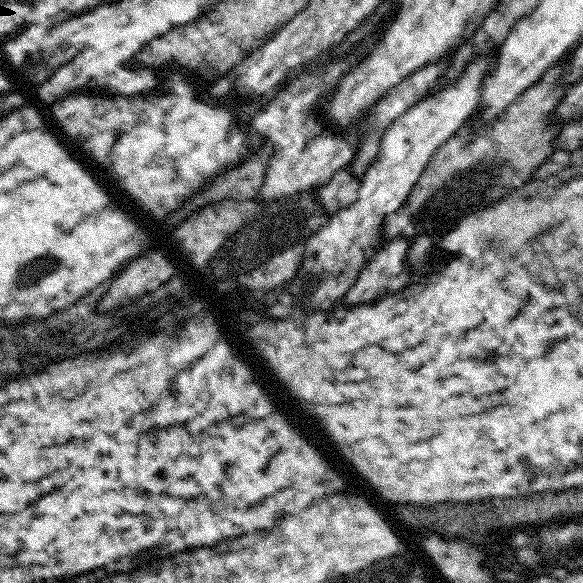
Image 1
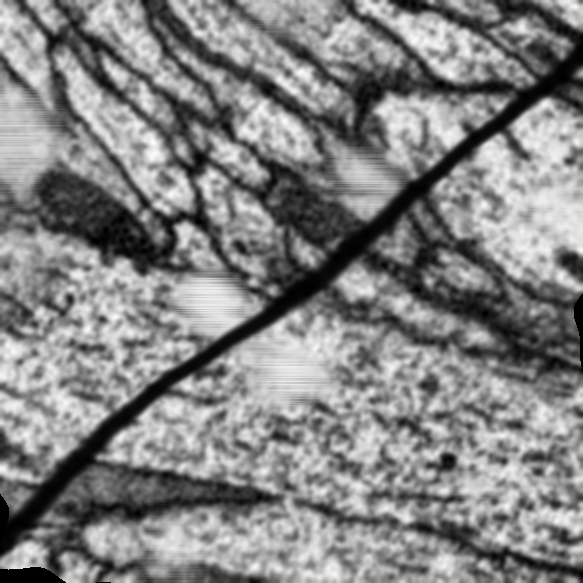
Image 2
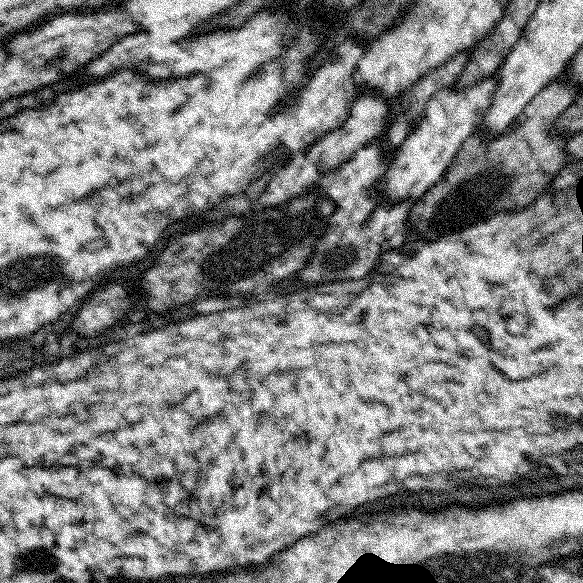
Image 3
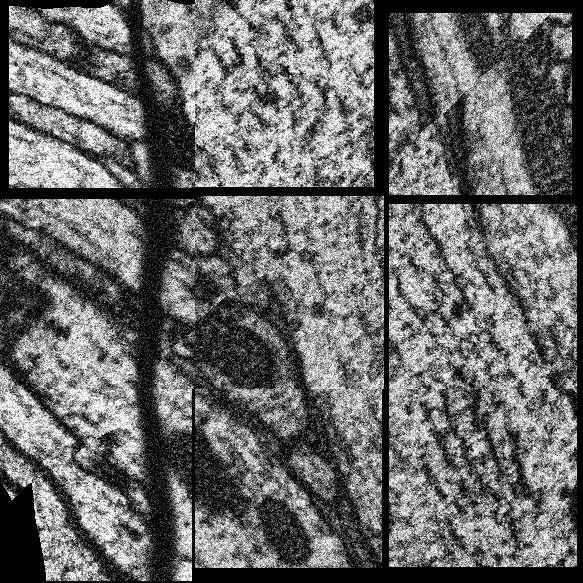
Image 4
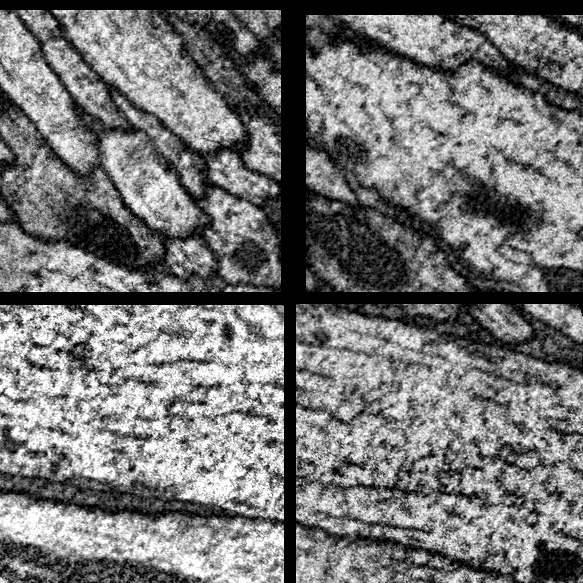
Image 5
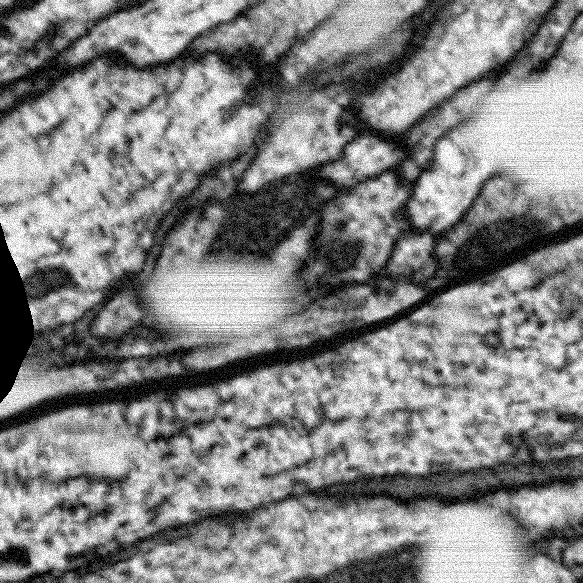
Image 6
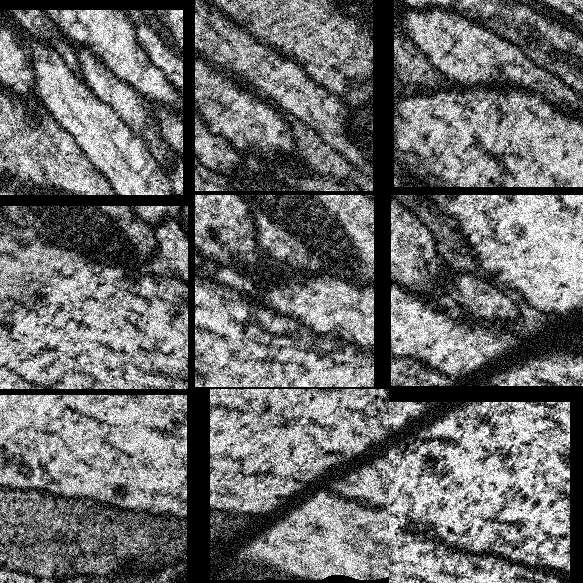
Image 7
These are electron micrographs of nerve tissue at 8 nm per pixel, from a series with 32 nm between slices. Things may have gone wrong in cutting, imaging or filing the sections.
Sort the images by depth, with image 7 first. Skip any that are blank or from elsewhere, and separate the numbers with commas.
7, 2, 1, 6, 3, 5, 4

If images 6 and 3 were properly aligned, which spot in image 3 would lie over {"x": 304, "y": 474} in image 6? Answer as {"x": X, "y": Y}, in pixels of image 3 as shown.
{"x": 319, "y": 507}

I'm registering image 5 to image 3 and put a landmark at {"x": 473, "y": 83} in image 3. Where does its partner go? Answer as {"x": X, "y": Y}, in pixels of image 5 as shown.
{"x": 96, "y": 111}

